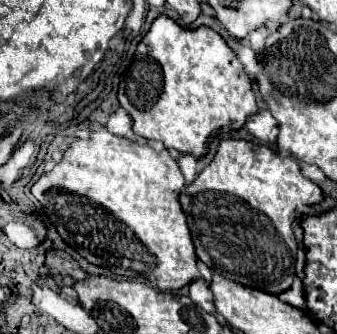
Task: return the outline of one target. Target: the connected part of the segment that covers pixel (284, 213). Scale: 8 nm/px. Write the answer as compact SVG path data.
M235 138L219 142L211 164L179 196L199 260L229 280L269 294L281 294L293 282L297 242L291 222L297 204L321 200L321 188L301 174L297 160L281 158L265 144Z

